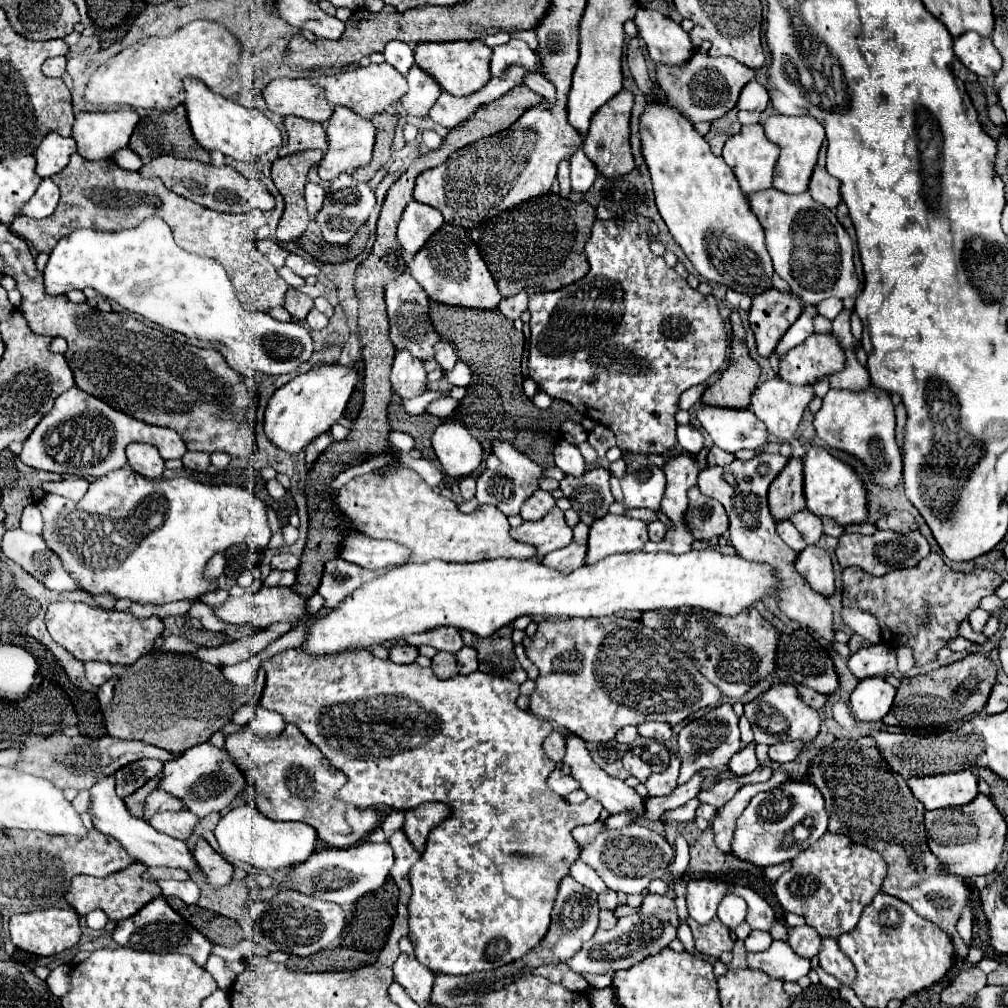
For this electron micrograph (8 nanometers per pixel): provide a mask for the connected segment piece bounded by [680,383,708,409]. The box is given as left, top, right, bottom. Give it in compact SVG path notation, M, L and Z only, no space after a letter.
M702 383L702 385L694 385L688 391L684 391L682 397L680 397L680 409L690 409L692 405L696 405L700 401L700 397L702 397L704 387L708 387L708 385Z

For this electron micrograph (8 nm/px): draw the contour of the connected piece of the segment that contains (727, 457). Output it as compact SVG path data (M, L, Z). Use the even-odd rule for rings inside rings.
M712 447L710 453L708 453L708 465L730 465L736 457L732 453L726 453L722 451L720 447Z

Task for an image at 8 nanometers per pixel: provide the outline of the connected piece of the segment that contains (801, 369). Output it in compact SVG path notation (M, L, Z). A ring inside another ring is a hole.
M814 333L780 359L778 375L794 385L808 385L840 369L844 369L844 351L836 337Z

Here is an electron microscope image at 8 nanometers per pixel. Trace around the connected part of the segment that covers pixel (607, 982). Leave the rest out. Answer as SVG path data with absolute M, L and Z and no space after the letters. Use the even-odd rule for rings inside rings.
M592 973L592 975L582 975L590 987L596 987L596 989L604 989L604 987L610 987L612 985L612 977L614 973Z

